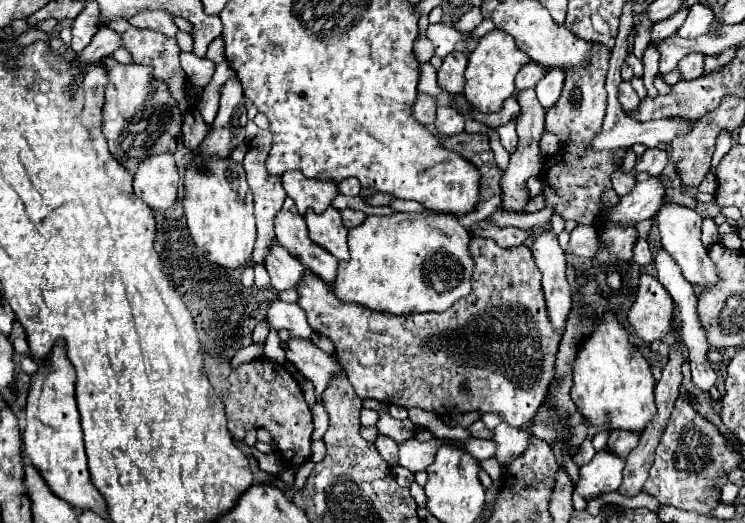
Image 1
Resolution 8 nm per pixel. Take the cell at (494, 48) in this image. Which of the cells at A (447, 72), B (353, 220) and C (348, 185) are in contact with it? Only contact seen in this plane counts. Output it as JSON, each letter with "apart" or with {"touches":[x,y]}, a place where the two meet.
{"A":{"touches":[464,73]},"B":"apart","C":"apart"}

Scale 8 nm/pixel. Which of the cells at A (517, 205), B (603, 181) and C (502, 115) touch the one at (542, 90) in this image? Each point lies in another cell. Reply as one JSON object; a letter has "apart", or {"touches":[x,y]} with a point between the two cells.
{"A":{"touches":[539,100]},"B":{"touches":[560,92]},"C":"apart"}

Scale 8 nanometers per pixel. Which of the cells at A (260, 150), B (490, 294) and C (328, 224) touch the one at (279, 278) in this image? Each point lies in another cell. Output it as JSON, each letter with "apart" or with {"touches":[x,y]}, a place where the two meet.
{"A":{"touches":[268,253]},"B":{"touches":[302,279]},"C":"apart"}

